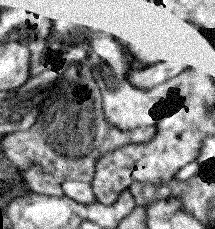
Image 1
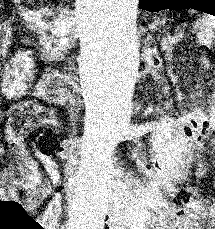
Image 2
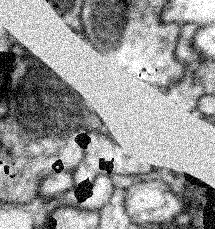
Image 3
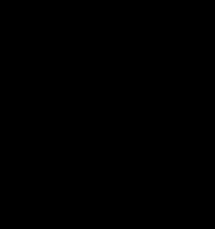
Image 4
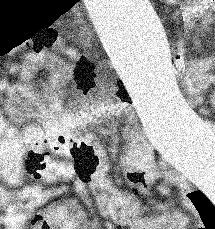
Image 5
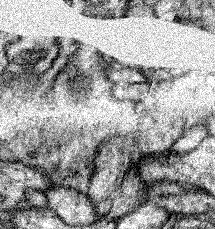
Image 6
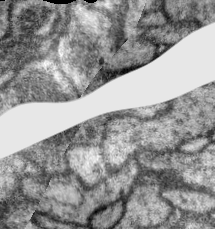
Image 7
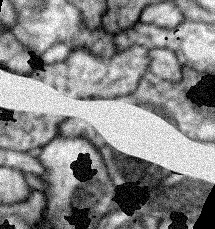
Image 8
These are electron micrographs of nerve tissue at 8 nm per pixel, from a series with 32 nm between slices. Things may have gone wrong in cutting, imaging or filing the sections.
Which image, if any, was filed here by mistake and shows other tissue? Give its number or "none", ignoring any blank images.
none

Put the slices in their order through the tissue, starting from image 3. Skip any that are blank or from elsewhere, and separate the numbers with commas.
3, 5, 1, 8, 7, 6, 2

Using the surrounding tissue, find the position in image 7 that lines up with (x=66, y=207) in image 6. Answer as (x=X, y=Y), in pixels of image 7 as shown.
(x=86, y=164)

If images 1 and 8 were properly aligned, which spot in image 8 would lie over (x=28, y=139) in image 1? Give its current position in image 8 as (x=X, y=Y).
(x=198, y=130)

